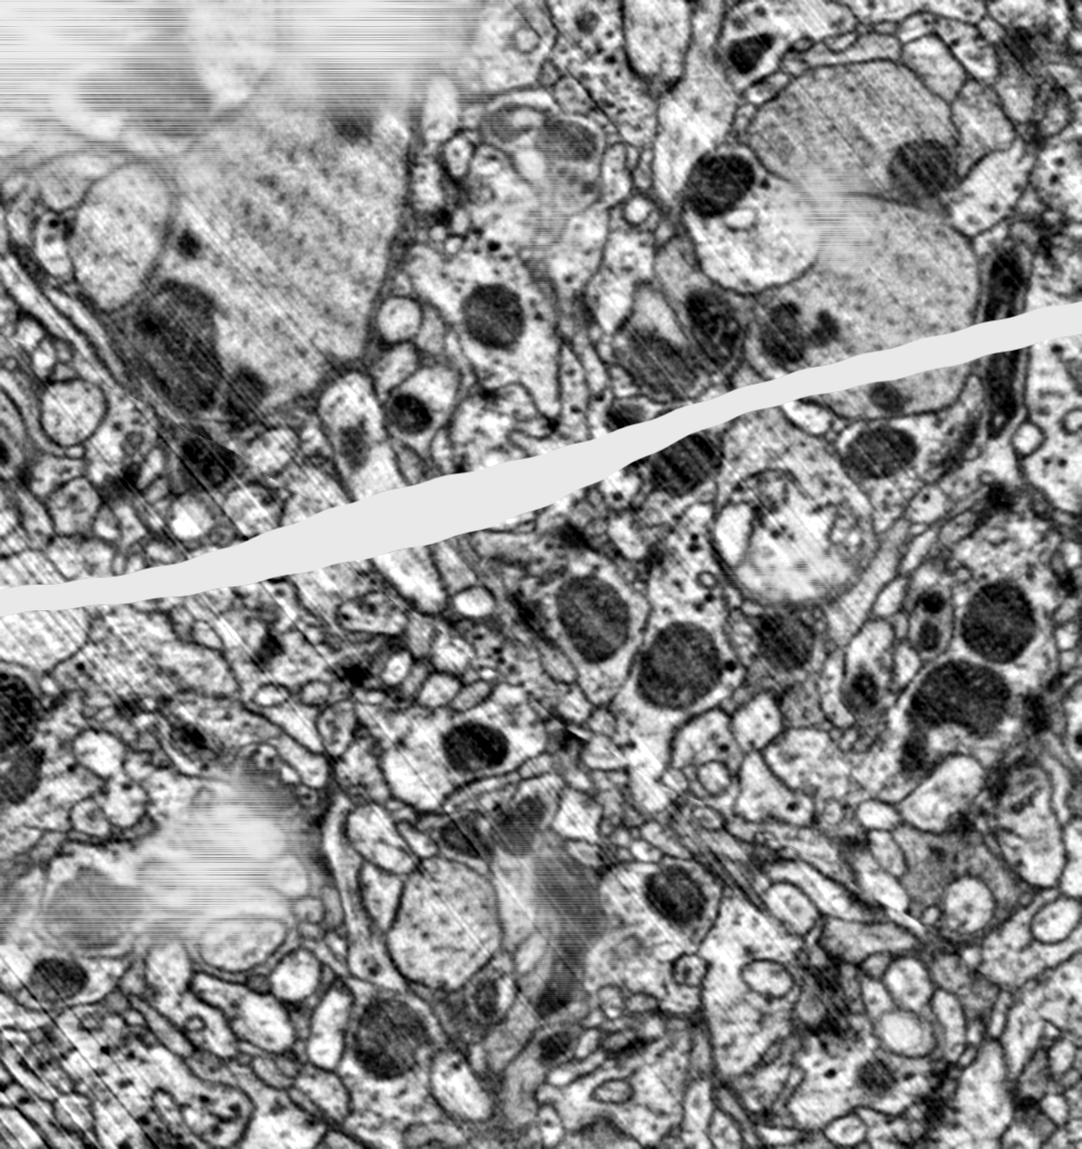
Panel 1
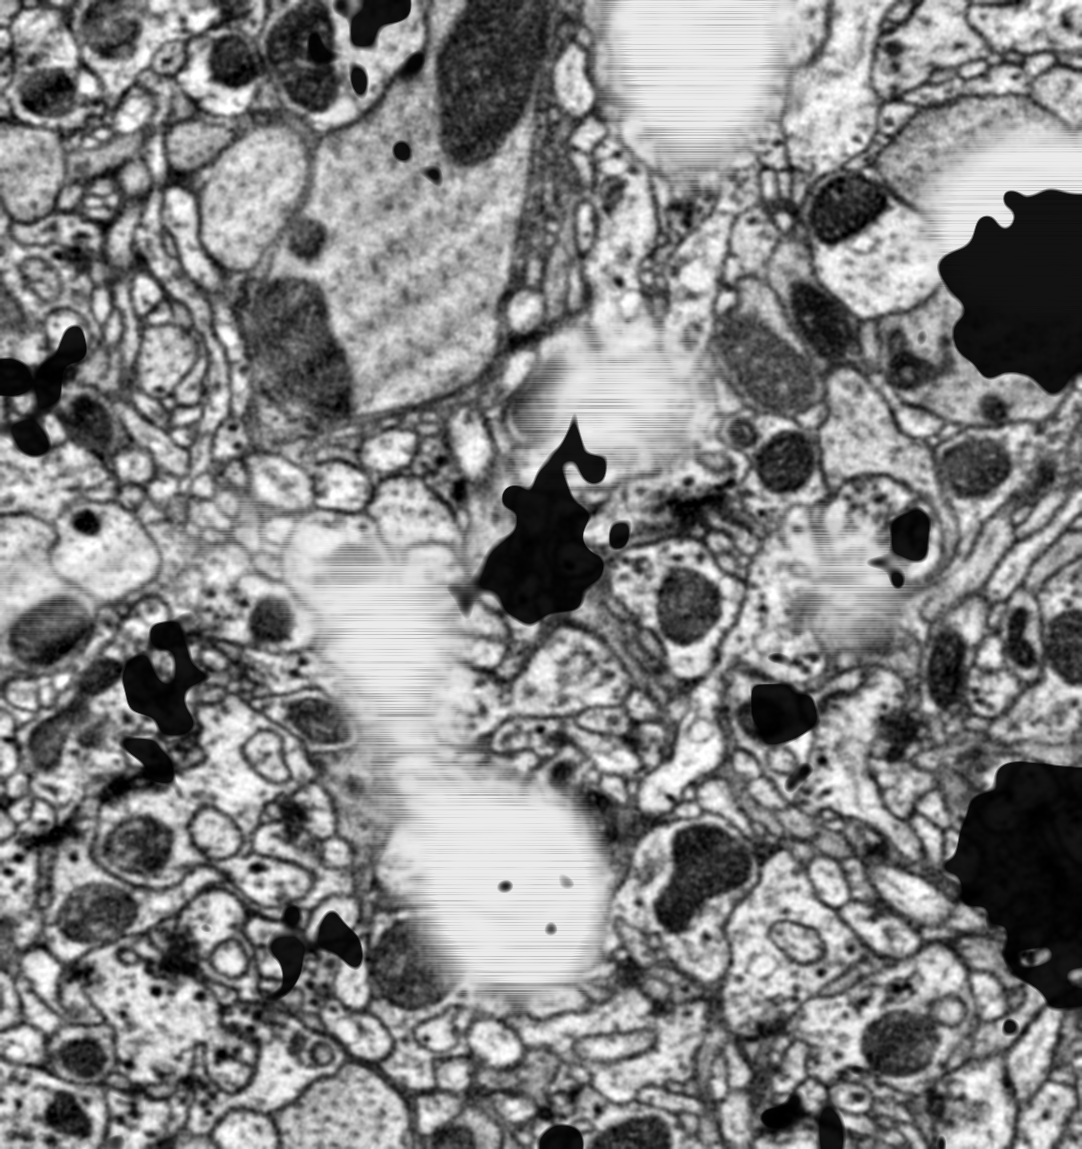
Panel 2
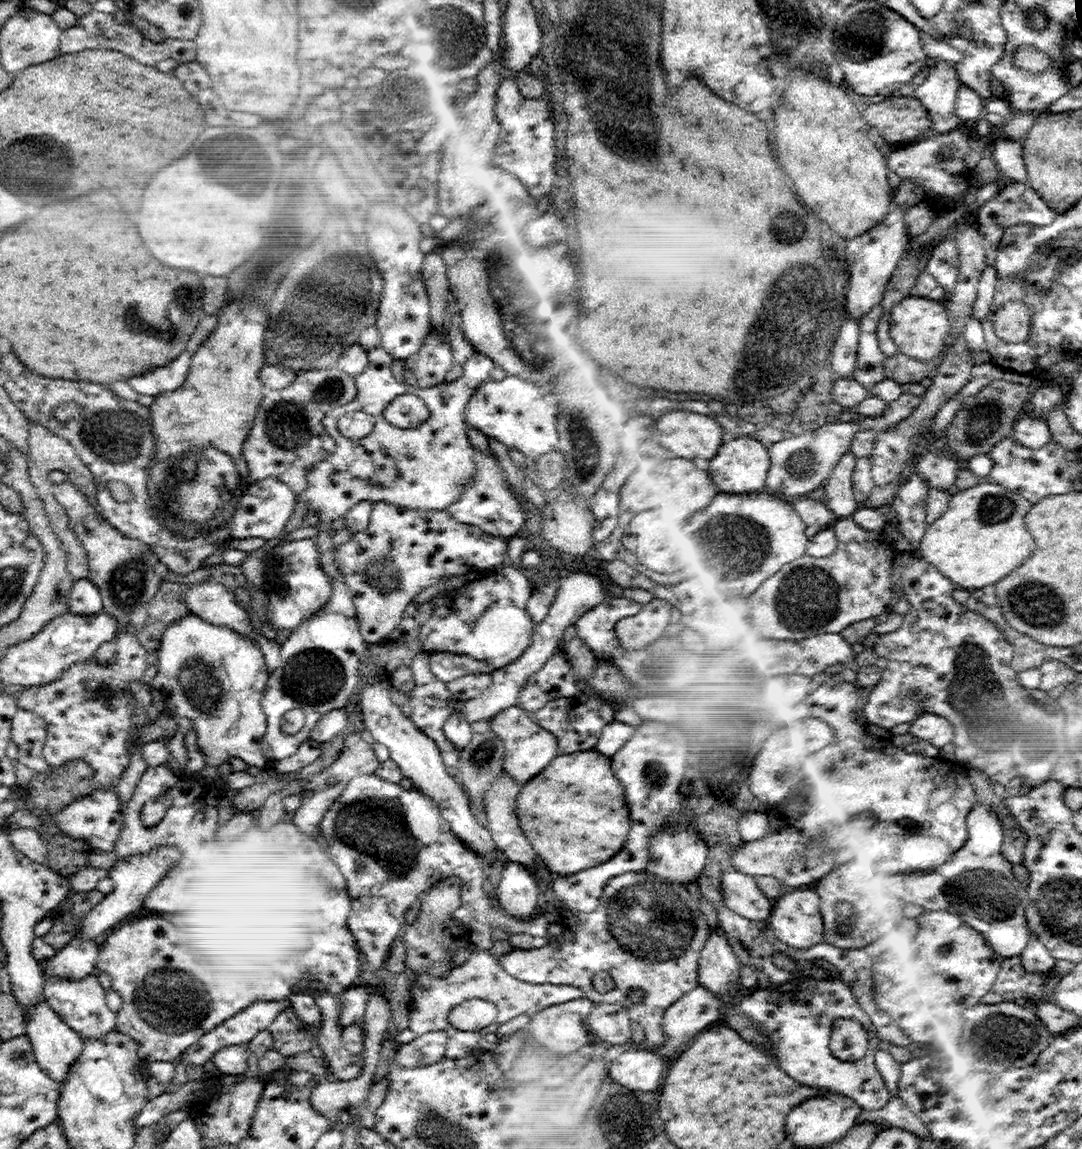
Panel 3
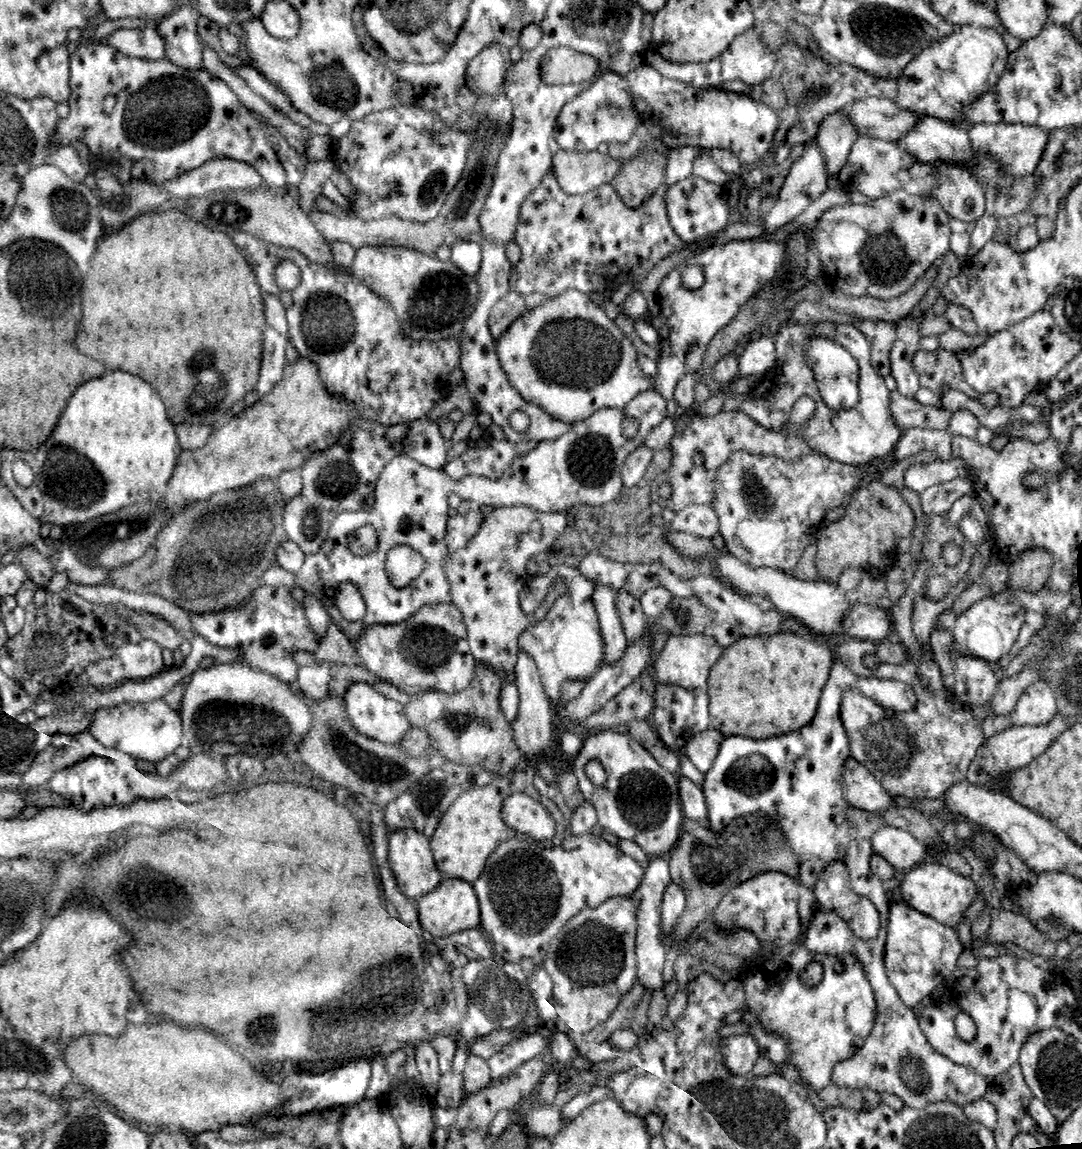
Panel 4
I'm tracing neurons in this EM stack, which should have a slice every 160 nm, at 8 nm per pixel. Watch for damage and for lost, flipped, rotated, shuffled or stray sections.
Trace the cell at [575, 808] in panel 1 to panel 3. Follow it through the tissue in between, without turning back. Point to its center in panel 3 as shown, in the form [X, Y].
[577, 593]

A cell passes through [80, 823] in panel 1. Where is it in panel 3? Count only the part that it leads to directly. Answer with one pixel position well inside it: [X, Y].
[933, 729]

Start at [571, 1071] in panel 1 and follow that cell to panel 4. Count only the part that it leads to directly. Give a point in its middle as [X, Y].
[919, 753]

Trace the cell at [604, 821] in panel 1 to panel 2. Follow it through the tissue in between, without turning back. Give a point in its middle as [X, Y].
[646, 738]

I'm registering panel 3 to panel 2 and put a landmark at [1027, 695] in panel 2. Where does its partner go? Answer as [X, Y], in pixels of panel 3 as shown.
[50, 651]

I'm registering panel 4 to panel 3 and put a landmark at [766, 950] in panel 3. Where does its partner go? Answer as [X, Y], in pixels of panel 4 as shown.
[943, 857]

